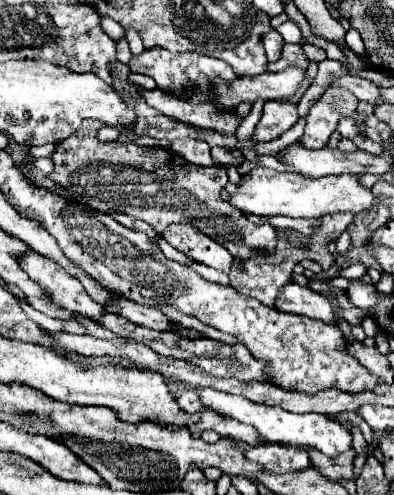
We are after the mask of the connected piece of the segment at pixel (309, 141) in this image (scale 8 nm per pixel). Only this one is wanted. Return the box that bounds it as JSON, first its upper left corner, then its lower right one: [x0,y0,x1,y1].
[300,87,358,149]

